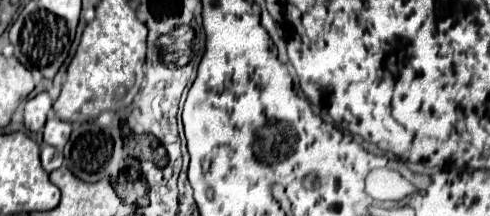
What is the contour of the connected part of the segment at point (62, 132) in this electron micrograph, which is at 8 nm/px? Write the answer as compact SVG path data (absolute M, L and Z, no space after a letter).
M48 117L46 127L44 127L44 143L62 149L70 137L70 131L72 131L70 123L60 121L58 117Z

